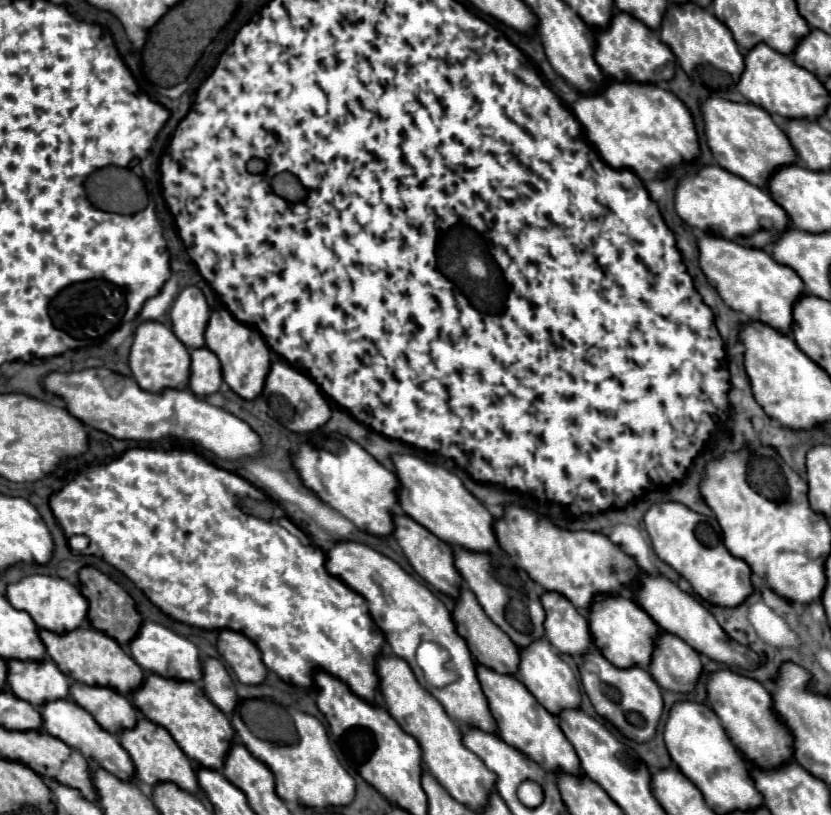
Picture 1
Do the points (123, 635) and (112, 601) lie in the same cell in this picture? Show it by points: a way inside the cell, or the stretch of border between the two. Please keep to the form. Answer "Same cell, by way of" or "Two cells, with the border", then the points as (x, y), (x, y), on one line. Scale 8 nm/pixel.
Same cell, by way of (109, 617)

